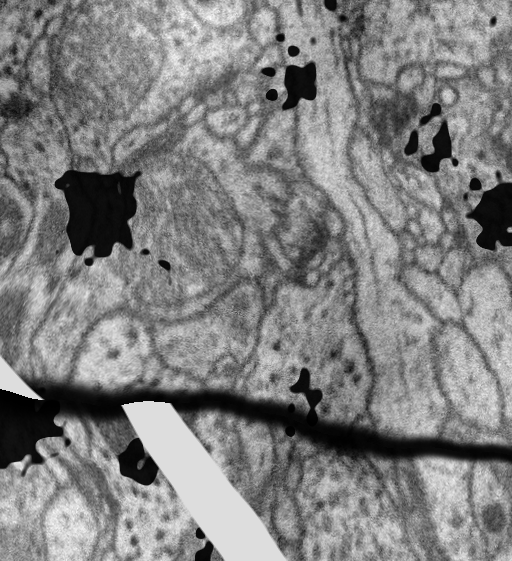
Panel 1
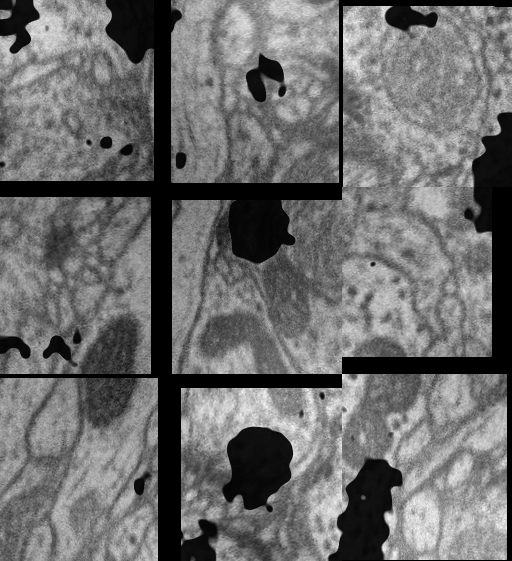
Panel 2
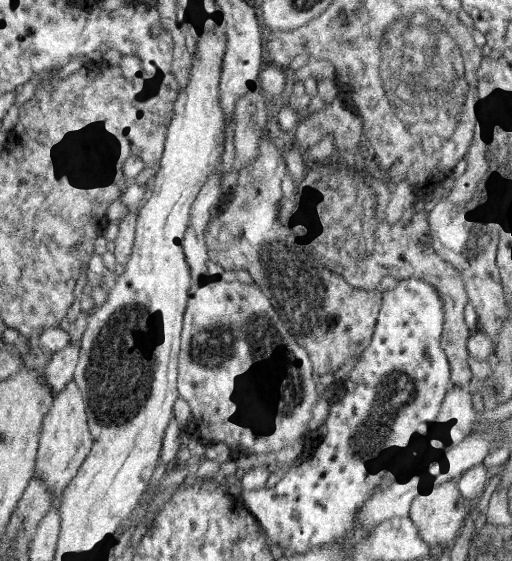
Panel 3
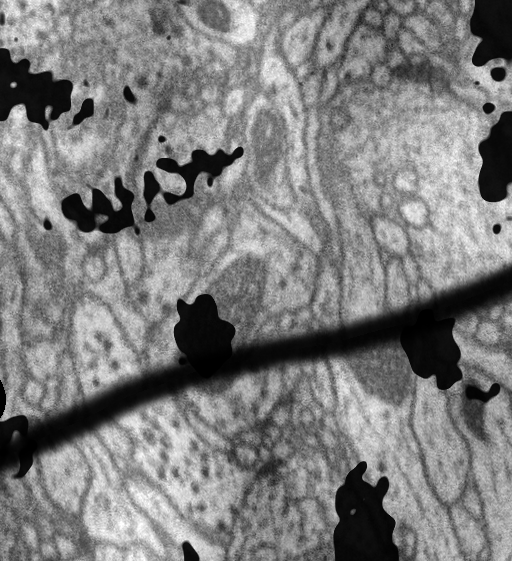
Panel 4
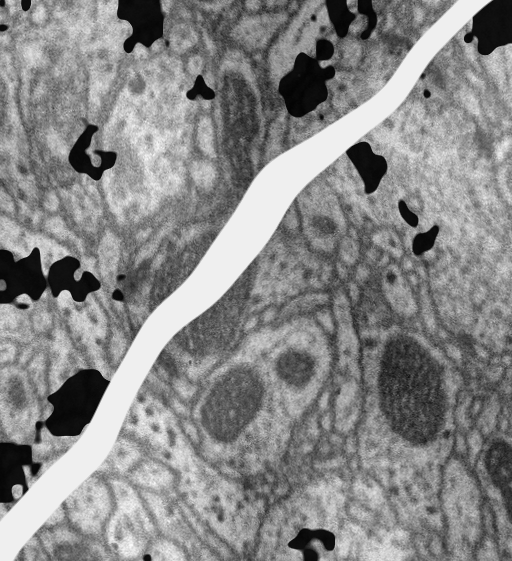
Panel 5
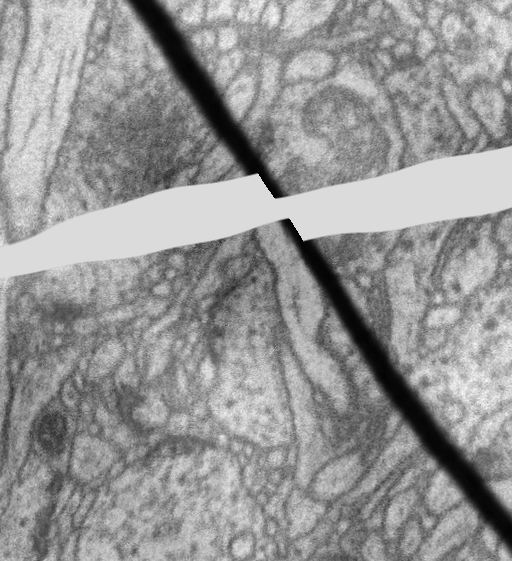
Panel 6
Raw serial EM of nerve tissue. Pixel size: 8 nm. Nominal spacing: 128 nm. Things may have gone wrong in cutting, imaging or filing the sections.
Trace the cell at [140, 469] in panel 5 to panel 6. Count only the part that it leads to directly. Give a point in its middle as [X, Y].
[340, 476]

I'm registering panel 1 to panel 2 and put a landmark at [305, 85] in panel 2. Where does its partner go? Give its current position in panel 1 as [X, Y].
[216, 96]

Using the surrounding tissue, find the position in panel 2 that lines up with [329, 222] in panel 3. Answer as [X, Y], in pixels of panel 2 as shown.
[316, 231]

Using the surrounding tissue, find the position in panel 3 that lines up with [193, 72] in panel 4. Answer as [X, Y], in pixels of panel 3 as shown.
[324, 56]

